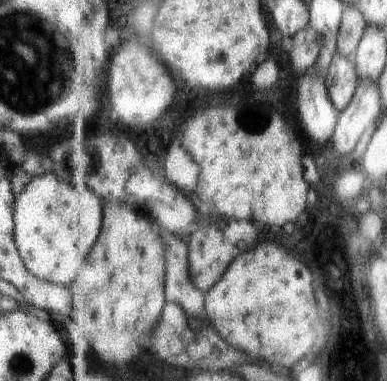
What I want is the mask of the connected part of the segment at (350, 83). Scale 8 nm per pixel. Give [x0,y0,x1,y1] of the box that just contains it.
[326,52,361,112]

